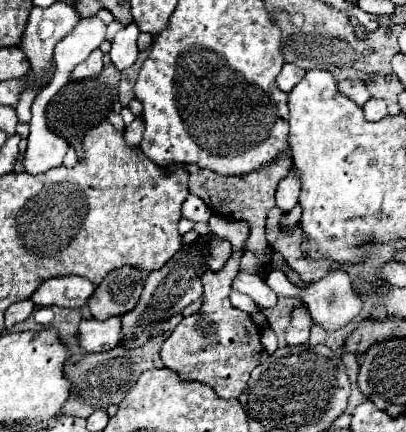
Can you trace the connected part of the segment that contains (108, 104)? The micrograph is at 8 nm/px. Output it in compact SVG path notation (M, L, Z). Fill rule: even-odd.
M108 63L104 67L104 71L92 79L86 81L70 81L46 107L46 121L48 127L64 137L78 153L78 157L82 157L82 139L84 133L90 131L94 125L102 123L108 113L114 107L114 101L118 99L118 83L120 83L120 71L114 67L114 63Z

